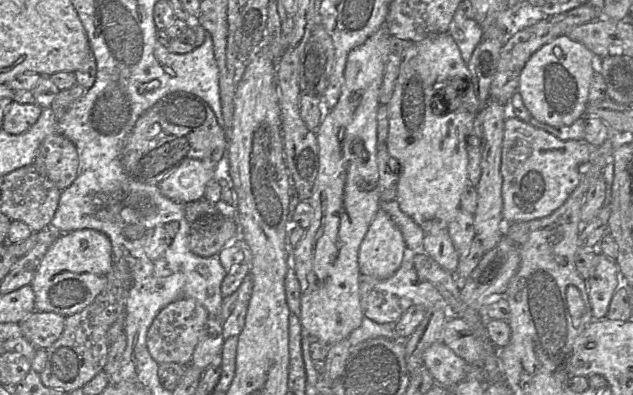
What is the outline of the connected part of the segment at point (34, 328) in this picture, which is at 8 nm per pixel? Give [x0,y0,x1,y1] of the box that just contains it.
[19,312,65,349]

